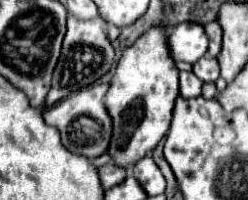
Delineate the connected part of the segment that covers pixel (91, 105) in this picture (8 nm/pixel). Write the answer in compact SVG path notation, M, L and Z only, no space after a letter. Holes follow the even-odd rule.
M100 84L100 86L90 86L62 102L58 102L54 108L46 108L44 110L44 120L48 124L54 124L58 130L62 130L62 140L64 144L74 150L74 152L82 152L86 154L88 158L96 158L100 156L102 152L108 150L108 142L112 138L112 118L102 102L104 94L108 92L108 84ZM78 116L90 116L98 122L100 126L100 138L98 138L98 144L94 146L92 150L92 144L88 144L88 150L82 150L82 146L78 148L78 144L74 144L72 148L72 138L70 138L70 124L78 118Z

